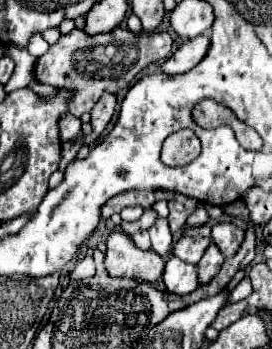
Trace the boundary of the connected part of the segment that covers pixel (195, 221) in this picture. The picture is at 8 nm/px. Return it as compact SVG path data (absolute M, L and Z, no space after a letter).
M199 204L199 206L195 208L195 214L191 214L191 218L187 218L187 226L189 226L189 228L203 226L207 220L209 220L209 214L207 214L205 206L203 206L203 204Z

